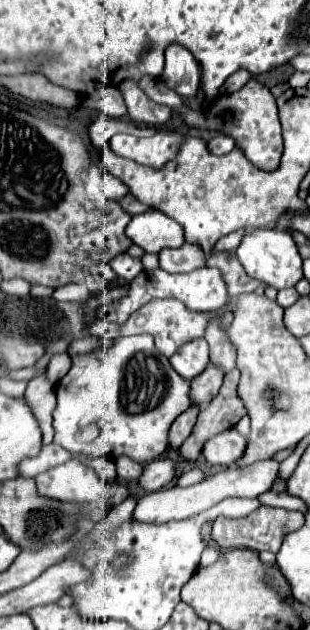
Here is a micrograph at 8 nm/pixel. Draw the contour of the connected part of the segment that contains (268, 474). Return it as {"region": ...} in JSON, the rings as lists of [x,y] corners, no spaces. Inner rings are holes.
{"region":[[[272,459],[252,463],[250,467],[244,467],[244,469],[224,469],[212,477],[206,477],[202,483],[196,483],[192,487],[184,487],[184,489],[182,487],[166,487],[160,491],[146,493],[142,499],[138,499],[138,505],[136,505],[132,517],[140,523],[160,525],[160,523],[168,523],[174,519],[192,517],[200,511],[210,509],[212,505],[216,505],[218,501],[222,501],[226,497],[252,497],[254,499],[258,493],[264,493],[270,489],[276,473],[278,473],[278,463]]]}

